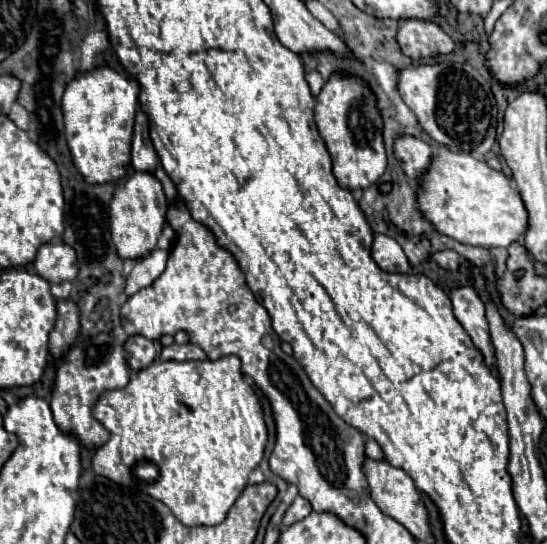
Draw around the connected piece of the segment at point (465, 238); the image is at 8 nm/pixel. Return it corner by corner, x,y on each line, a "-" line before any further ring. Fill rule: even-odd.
439,146
415,190
417,206
431,226
461,244
507,248
527,230
527,210
519,192
513,190
511,180
471,154
451,152
447,146

